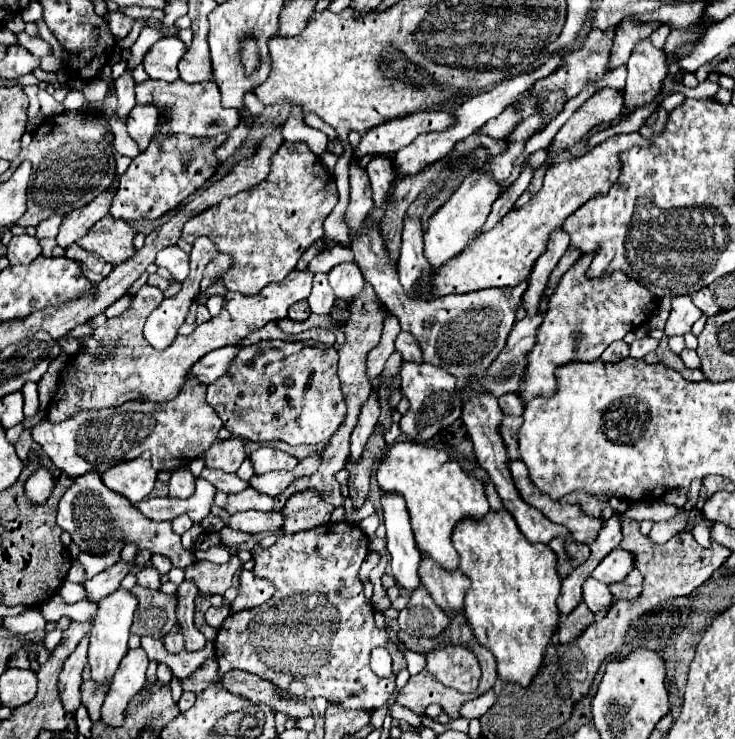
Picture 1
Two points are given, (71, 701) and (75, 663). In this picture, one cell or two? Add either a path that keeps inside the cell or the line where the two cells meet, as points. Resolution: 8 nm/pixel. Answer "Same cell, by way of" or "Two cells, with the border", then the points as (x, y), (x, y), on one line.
Same cell, by way of (71, 682)

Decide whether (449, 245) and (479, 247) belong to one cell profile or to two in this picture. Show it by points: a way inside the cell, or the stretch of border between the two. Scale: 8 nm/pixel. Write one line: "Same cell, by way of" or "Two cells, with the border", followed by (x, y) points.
Two cells, with the border (433, 271), (444, 265), (448, 260), (451, 260), (454, 256), (457, 256), (457, 253), (463, 252), (468, 242), (475, 237)

